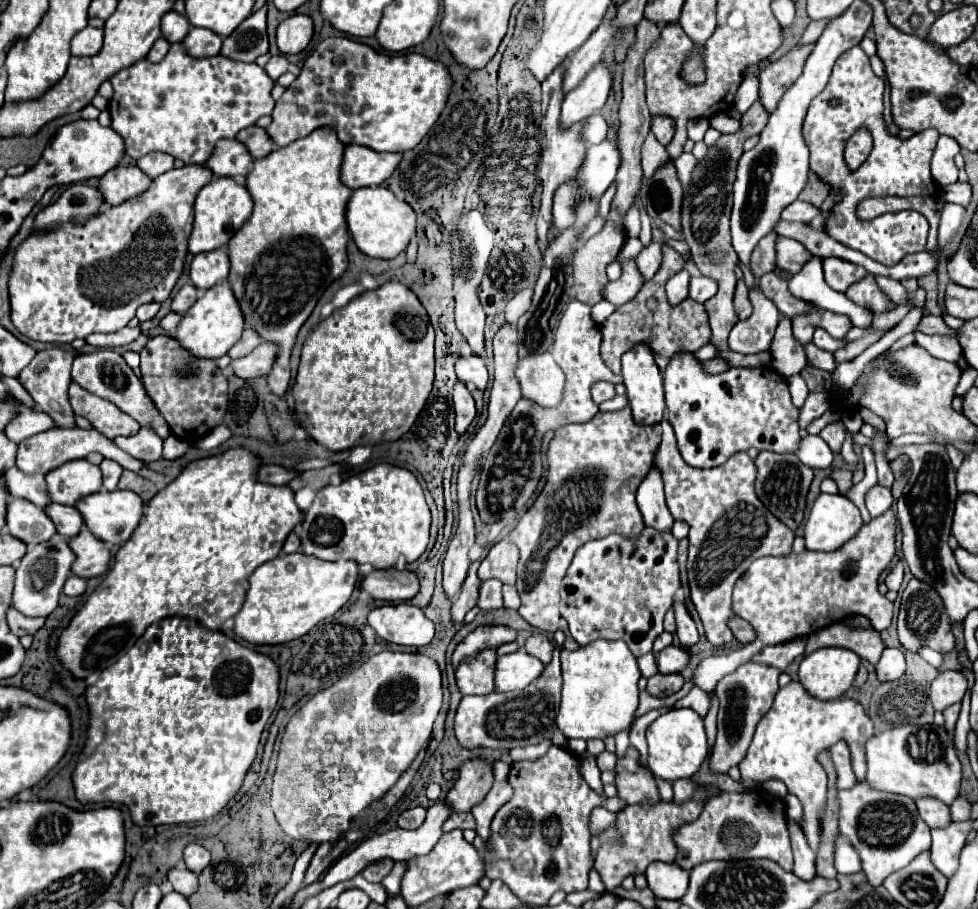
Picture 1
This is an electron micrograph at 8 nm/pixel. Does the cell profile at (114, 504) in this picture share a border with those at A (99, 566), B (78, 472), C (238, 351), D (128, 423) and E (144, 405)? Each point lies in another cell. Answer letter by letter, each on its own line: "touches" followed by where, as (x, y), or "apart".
A: touches (98, 537)
B: touches (88, 495)
C: apart
D: apart
E: apart

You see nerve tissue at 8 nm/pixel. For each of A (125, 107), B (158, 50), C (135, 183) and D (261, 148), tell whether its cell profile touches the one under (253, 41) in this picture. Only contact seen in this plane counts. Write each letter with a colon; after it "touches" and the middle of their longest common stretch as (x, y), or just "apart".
A: touches (235, 60)
B: apart
C: apart
D: apart

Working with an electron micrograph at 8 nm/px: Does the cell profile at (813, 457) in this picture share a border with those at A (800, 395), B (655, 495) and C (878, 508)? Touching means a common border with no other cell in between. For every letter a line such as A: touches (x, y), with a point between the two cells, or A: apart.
A: apart
B: apart
C: apart

